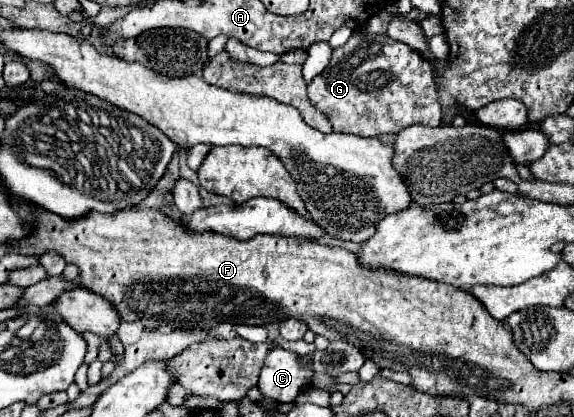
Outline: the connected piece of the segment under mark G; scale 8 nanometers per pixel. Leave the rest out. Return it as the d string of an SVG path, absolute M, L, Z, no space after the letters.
M354 32L344 46L334 48L328 68L308 84L308 98L312 106L318 108L330 120L334 132L350 132L366 138L380 134L396 134L400 132L400 128L412 124L438 126L442 120L442 110L438 104L436 82L430 62L422 58L420 52L412 50L404 42L390 40L386 34L368 36Z

